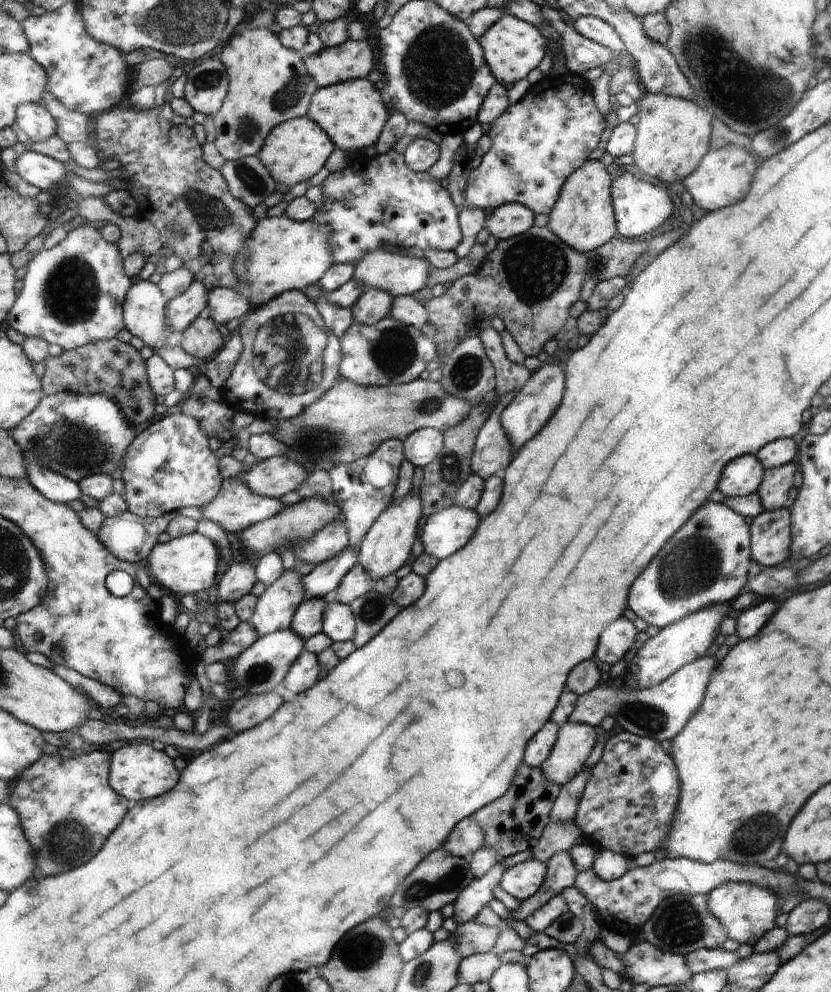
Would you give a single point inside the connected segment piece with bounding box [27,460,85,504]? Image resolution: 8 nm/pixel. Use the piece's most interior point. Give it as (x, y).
(60, 489)

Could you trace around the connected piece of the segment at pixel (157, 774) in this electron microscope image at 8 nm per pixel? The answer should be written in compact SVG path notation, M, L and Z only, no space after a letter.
M134 741L134 744L126 744L111 754L109 783L116 794L138 803L172 790L178 784L178 772L172 758L168 758L164 750L154 750L152 746L148 746L148 742Z

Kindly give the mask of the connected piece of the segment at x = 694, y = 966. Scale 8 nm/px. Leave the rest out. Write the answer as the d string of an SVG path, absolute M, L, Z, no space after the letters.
M722 948L698 949L685 955L690 970L693 974L705 973L711 970L727 971L736 966L738 956L735 952L727 952Z

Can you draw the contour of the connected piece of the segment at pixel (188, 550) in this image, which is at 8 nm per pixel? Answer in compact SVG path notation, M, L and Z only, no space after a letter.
M194 532L171 539L166 544L156 544L146 562L148 562L148 571L146 572L153 583L181 597L208 590L216 582L218 550L208 537Z

